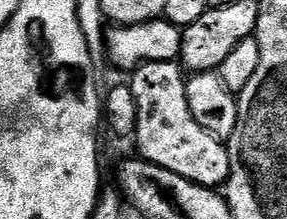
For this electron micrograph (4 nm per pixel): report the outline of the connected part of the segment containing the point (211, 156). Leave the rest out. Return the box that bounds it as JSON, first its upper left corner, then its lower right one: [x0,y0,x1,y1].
[130,61,230,187]

